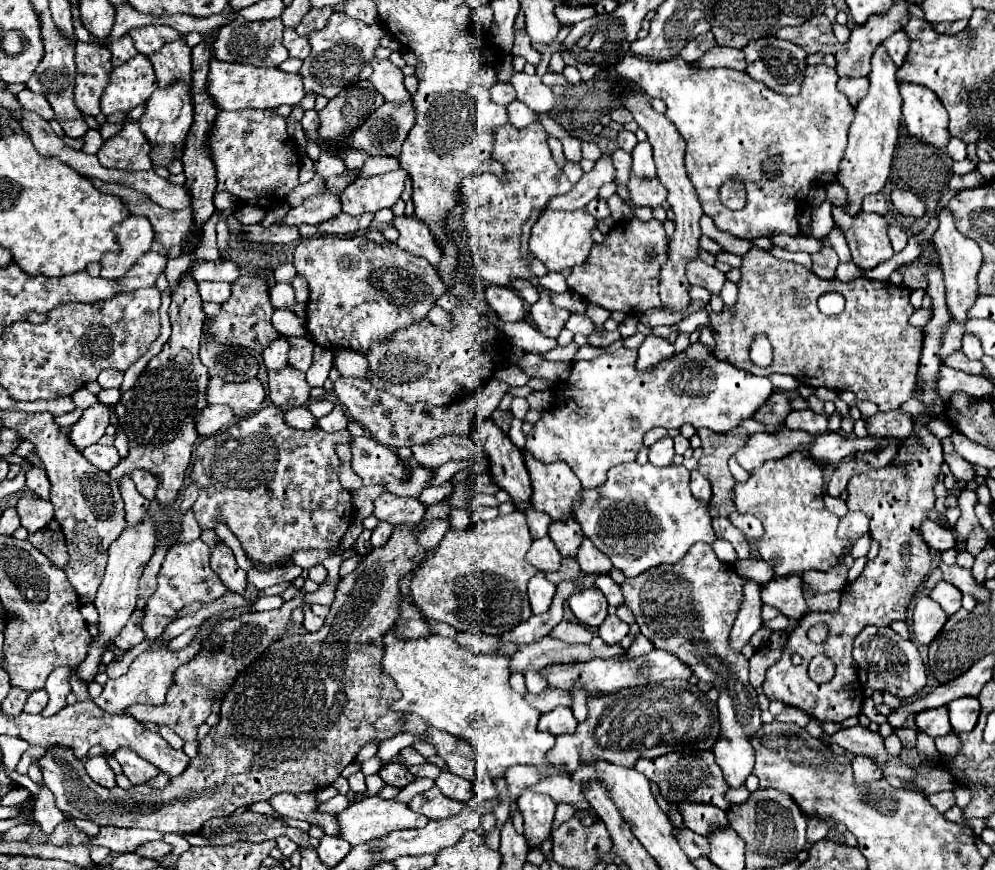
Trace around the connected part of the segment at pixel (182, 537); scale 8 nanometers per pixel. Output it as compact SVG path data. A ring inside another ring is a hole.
M188 510L188 514L184 516L182 520L182 526L180 526L180 532L178 532L178 542L180 544L190 544L194 540L200 538L200 528L196 526L196 518L192 518L192 512Z

